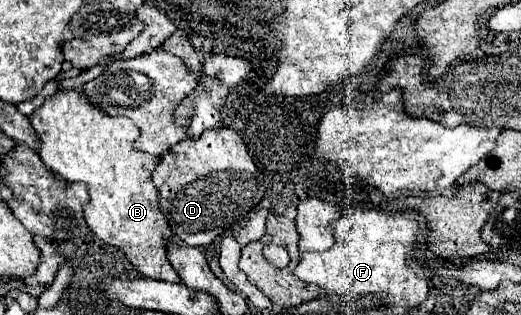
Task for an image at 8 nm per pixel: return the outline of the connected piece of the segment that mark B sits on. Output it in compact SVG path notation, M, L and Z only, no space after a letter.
M58 90L54 96L46 98L40 108L34 110L30 116L30 124L40 136L40 158L42 162L60 174L66 180L72 182L84 182L88 186L90 204L84 208L84 218L90 230L104 242L118 246L124 250L126 258L136 266L136 270L154 280L166 280L166 282L180 282L178 274L170 266L166 258L166 240L174 238L158 202L158 190L152 182L152 172L160 164L156 156L140 152L134 148L134 140L140 136L140 130L126 120L124 116L110 116L104 114L98 106L92 106L88 98L84 98L84 90Z

